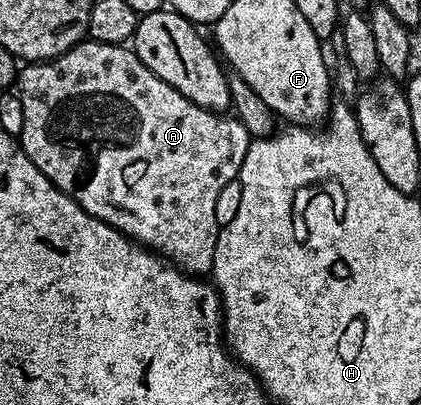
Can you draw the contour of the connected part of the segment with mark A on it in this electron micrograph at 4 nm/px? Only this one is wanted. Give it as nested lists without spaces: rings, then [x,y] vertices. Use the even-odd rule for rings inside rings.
[[[81,41],[56,59],[32,61],[25,67],[18,75],[24,118],[18,142],[26,157],[86,213],[155,251],[173,267],[193,277],[207,276],[222,226],[216,220],[220,194],[237,182],[250,142],[239,119],[194,105],[146,69],[128,45]]]

